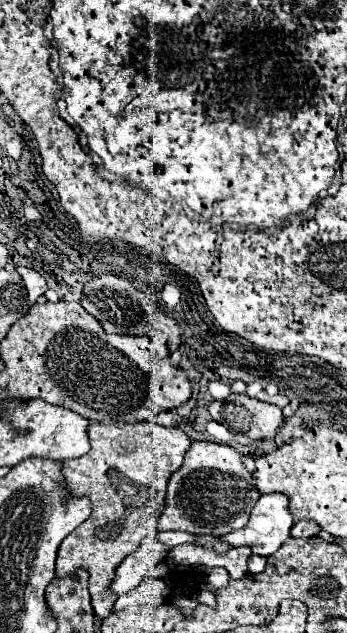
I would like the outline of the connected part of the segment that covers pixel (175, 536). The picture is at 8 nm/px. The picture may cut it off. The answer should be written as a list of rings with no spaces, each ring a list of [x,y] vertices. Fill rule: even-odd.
[[[166,531],[159,532],[157,535],[158,541],[168,547],[174,547],[179,543],[193,543],[196,544],[195,535],[189,535],[186,532],[180,531]]]

